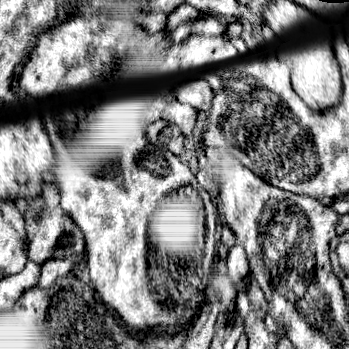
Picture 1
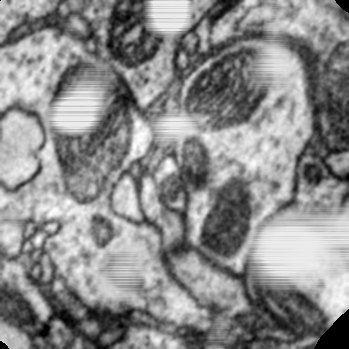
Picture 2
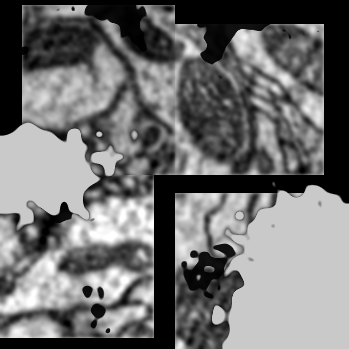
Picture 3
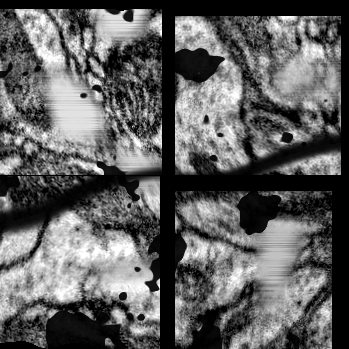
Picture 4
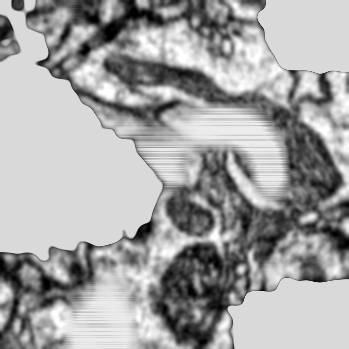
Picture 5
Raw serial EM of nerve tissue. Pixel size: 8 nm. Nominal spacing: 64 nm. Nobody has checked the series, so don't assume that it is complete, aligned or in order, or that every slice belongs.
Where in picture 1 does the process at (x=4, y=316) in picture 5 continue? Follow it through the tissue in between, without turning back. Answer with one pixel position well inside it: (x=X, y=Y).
(x=2, y=251)

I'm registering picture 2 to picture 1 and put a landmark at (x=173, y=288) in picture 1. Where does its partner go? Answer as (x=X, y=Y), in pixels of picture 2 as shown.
(x=250, y=74)

